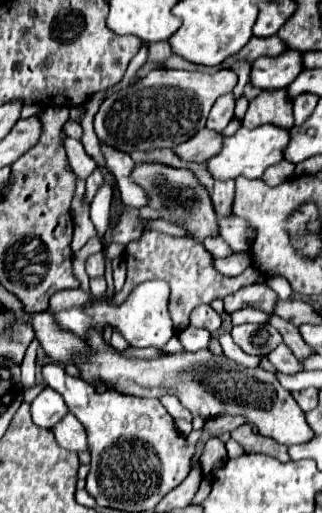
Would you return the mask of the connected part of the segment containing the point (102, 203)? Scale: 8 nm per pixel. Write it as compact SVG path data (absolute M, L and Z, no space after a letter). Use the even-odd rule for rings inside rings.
M104 182L102 192L106 192L106 194L96 194L92 200L92 206L90 206L90 220L94 222L94 226L98 230L98 238L104 236L106 226L108 226L110 202L112 202L112 190L110 190L110 194L108 194L108 190L110 190L110 186L108 186L108 182Z

